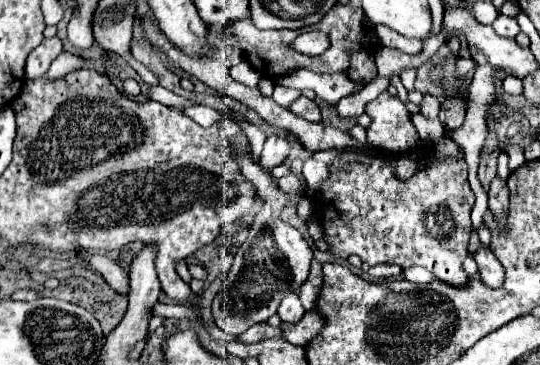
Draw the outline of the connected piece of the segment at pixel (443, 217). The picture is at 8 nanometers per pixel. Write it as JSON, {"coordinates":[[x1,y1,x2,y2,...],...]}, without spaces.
{"coordinates":[[422,146,420,150,416,150,416,156,420,158,420,162,426,162,426,166,414,172,412,178,400,180,388,158,364,154,360,152,360,148,340,150,336,166,330,170,330,176,322,180,312,200,314,212,320,214,324,242,328,244,328,252,336,258,348,258,350,254,356,254,362,262,368,262,370,266,382,262,392,262,402,268,424,266,434,274,436,280,442,280,444,284,450,284,454,288,466,288,470,278,462,268,462,262,468,256,470,210,474,206,474,192,466,178,466,162,452,156,440,158,434,150,430,150,430,146]]}

